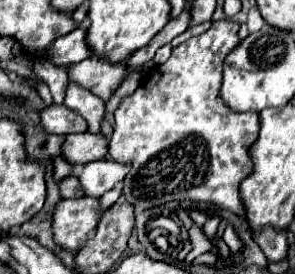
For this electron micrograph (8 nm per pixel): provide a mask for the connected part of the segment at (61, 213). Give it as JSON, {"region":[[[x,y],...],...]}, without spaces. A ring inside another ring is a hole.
{"region":[[[99,198],[61,200],[53,216],[55,242],[67,250],[85,246],[89,234],[97,228],[101,212]]]}

